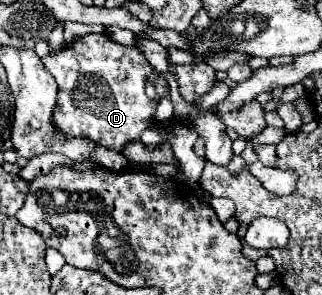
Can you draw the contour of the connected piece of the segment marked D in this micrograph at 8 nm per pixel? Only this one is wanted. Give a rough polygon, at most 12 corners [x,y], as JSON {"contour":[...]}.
{"contour":[[106,33],[42,65],[54,121],[122,151],[154,125],[152,65]]}

